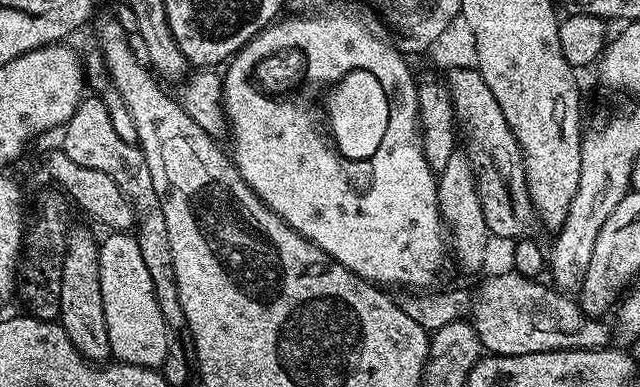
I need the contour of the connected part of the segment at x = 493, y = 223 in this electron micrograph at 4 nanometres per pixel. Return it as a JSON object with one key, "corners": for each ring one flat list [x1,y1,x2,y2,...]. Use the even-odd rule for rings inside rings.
{"corners":[[476,68,450,70,447,82,458,124,473,142,467,147,467,154,476,171,478,196,486,219,486,229,490,236,497,238,498,235,501,239,513,239,512,241,521,241,532,236,529,234,532,233,533,226,538,226,539,218,529,196,523,153,494,93]]}

